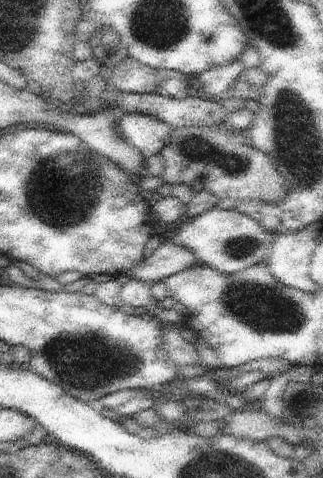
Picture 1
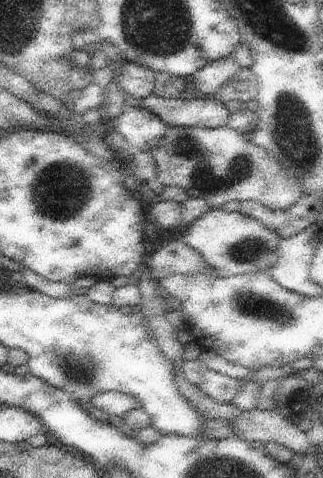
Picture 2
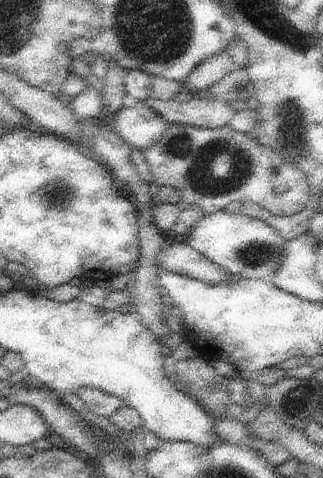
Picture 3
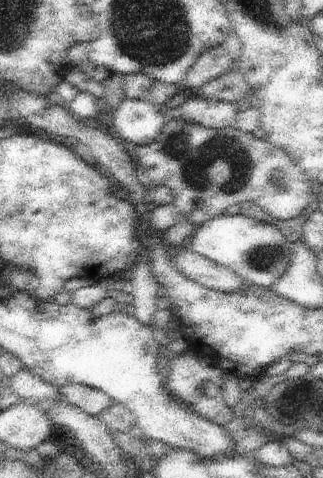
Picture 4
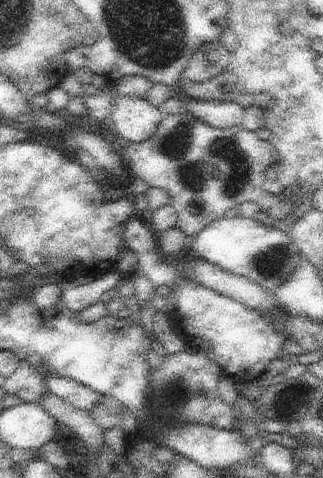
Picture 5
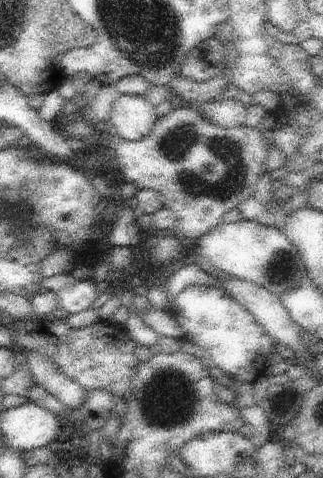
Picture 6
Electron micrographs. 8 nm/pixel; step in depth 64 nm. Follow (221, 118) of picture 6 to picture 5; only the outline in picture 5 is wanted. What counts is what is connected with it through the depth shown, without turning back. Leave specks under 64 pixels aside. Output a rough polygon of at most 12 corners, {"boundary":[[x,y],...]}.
{"boundary":[[189,102],[185,110],[219,130],[239,126],[239,102]]}

